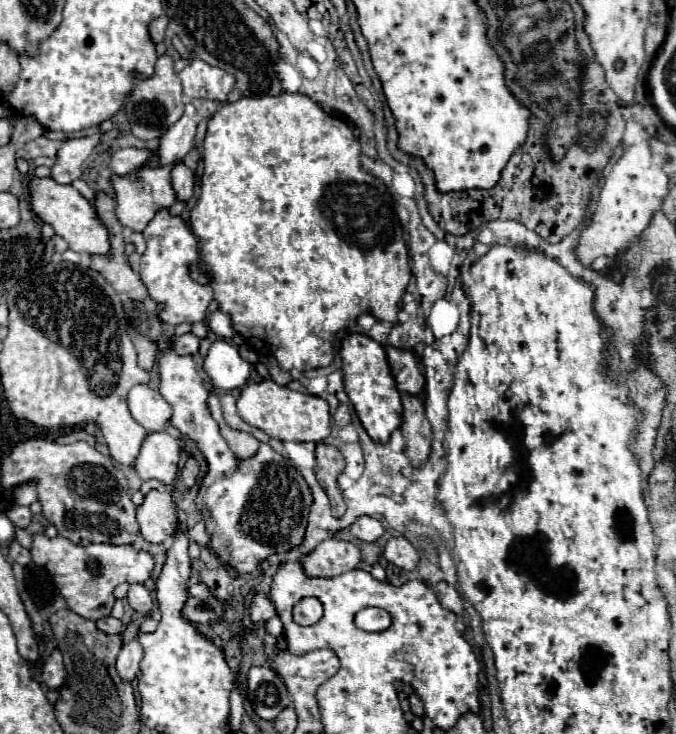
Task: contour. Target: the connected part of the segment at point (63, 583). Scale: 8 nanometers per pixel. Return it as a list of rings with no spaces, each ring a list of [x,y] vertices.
[[[45,533],[33,535],[33,563],[49,571],[53,583],[63,595],[65,603],[77,615],[97,621],[107,617],[113,609],[113,589],[121,583],[145,583],[155,567],[155,559],[147,551],[137,551],[133,545],[75,545],[65,537],[49,539]]]

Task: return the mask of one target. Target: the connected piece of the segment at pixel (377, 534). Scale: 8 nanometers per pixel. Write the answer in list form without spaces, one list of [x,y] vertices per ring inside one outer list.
[[[361,517],[357,519],[353,525],[351,525],[351,533],[361,539],[361,541],[367,541],[367,543],[375,543],[381,539],[381,535],[385,533],[383,525],[377,521],[377,519],[371,519],[371,517]]]

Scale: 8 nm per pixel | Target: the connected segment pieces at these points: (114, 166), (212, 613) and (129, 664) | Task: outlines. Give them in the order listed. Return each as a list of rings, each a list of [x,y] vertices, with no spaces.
[[[127,147],[127,149],[119,149],[111,155],[111,171],[115,175],[127,175],[131,171],[135,171],[137,167],[143,167],[145,161],[151,157],[149,149],[135,149],[135,147]]]
[[[191,585],[187,589],[189,597],[183,605],[183,615],[193,621],[193,623],[211,623],[211,621],[219,621],[221,619],[221,611],[223,605],[219,605],[219,601],[215,601],[211,597],[211,593],[207,593],[207,589],[203,589],[203,585]]]
[[[137,639],[123,645],[119,657],[117,657],[117,673],[123,677],[123,681],[133,681],[139,673],[139,663],[143,659],[143,647]]]

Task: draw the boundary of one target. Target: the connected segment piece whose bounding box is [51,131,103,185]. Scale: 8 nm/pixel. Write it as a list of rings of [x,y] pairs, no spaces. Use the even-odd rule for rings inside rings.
[[[97,131],[83,139],[67,139],[57,151],[55,165],[51,169],[51,177],[57,183],[71,185],[75,179],[81,177],[83,161],[91,155],[91,151],[103,141],[103,131]]]

